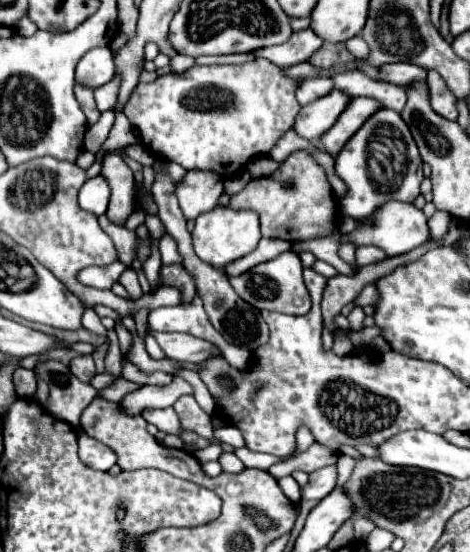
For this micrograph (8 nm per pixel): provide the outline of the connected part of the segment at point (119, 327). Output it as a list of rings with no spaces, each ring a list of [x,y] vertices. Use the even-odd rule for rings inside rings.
[[[118,321],[118,323],[116,323],[114,331],[116,331],[116,335],[118,335],[118,341],[120,341],[120,349],[122,349],[122,353],[126,355],[126,351],[128,351],[128,349],[130,349],[130,345],[132,345],[132,337],[130,337],[128,329],[122,325],[122,321]]]

